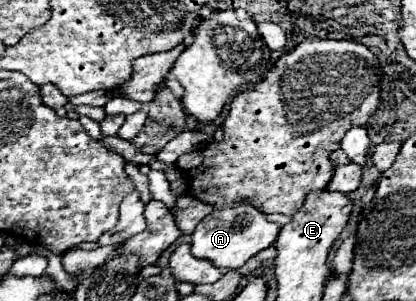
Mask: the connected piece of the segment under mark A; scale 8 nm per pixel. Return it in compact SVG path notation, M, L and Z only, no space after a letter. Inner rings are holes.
M240 204L230 210L214 210L192 232L192 256L200 260L210 260L218 268L236 270L236 268L242 268L260 250L272 246L276 242L278 232L280 232L280 226L274 222L268 222L266 216L252 204ZM240 214L246 214L246 224L244 222L236 224Z

